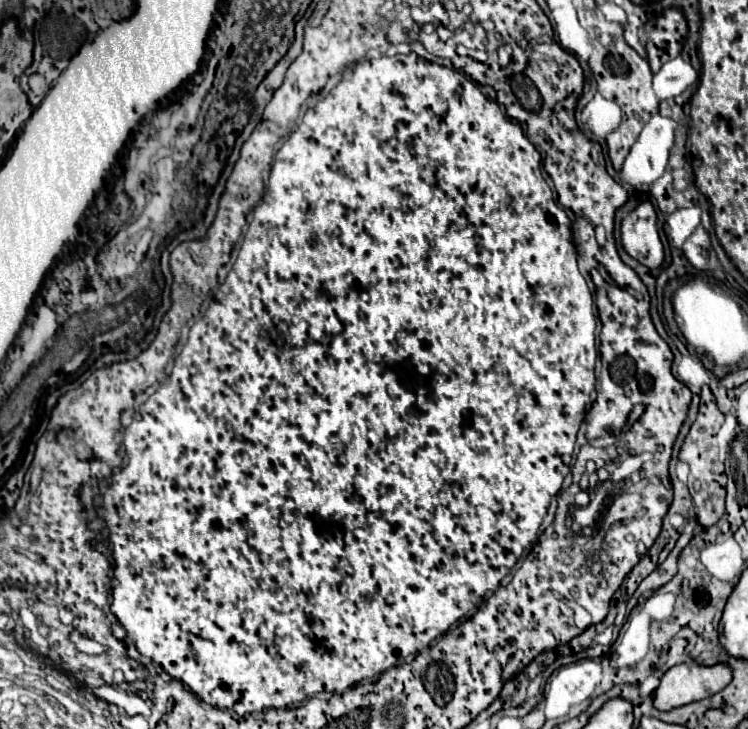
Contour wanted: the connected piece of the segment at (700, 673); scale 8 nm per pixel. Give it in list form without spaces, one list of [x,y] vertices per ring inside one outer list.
[[[687,662],[669,668],[653,692],[653,706],[657,710],[673,710],[689,702],[697,702],[723,690],[731,680],[731,670],[717,666],[691,666]]]

